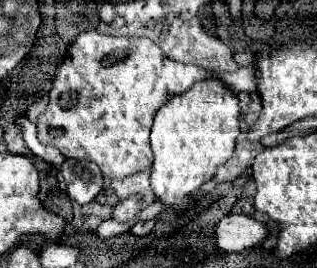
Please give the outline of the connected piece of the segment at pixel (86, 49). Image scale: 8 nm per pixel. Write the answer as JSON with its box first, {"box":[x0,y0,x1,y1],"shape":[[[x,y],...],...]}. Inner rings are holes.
{"box":[39,31,257,179],"shape":[[[97,31],[81,33],[69,47],[69,55],[55,77],[49,93],[51,103],[39,119],[39,139],[57,147],[69,159],[89,159],[97,163],[105,179],[125,179],[153,163],[149,131],[161,105],[205,79],[221,81],[233,93],[255,91],[257,85],[251,67],[233,73],[211,71],[167,59],[149,39],[125,39]],[[121,51],[127,51],[127,55],[121,61],[111,61],[113,53]]]}

